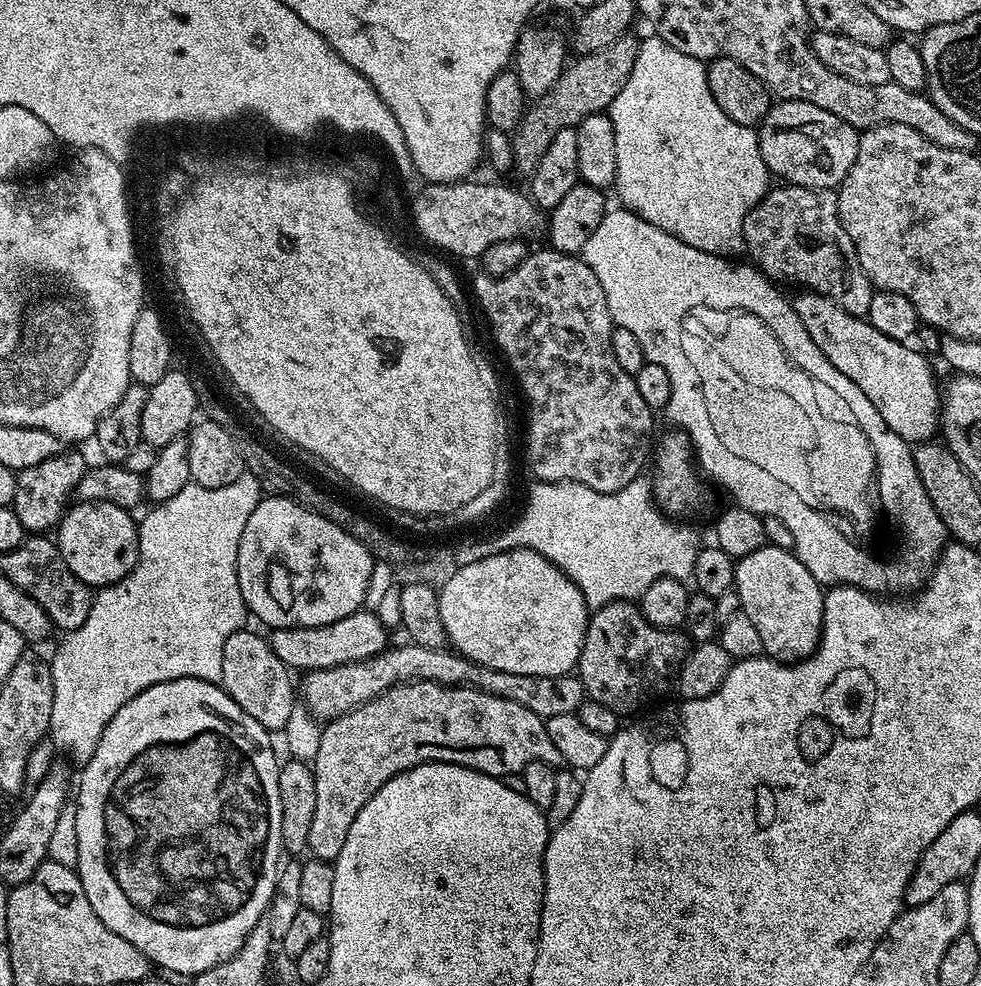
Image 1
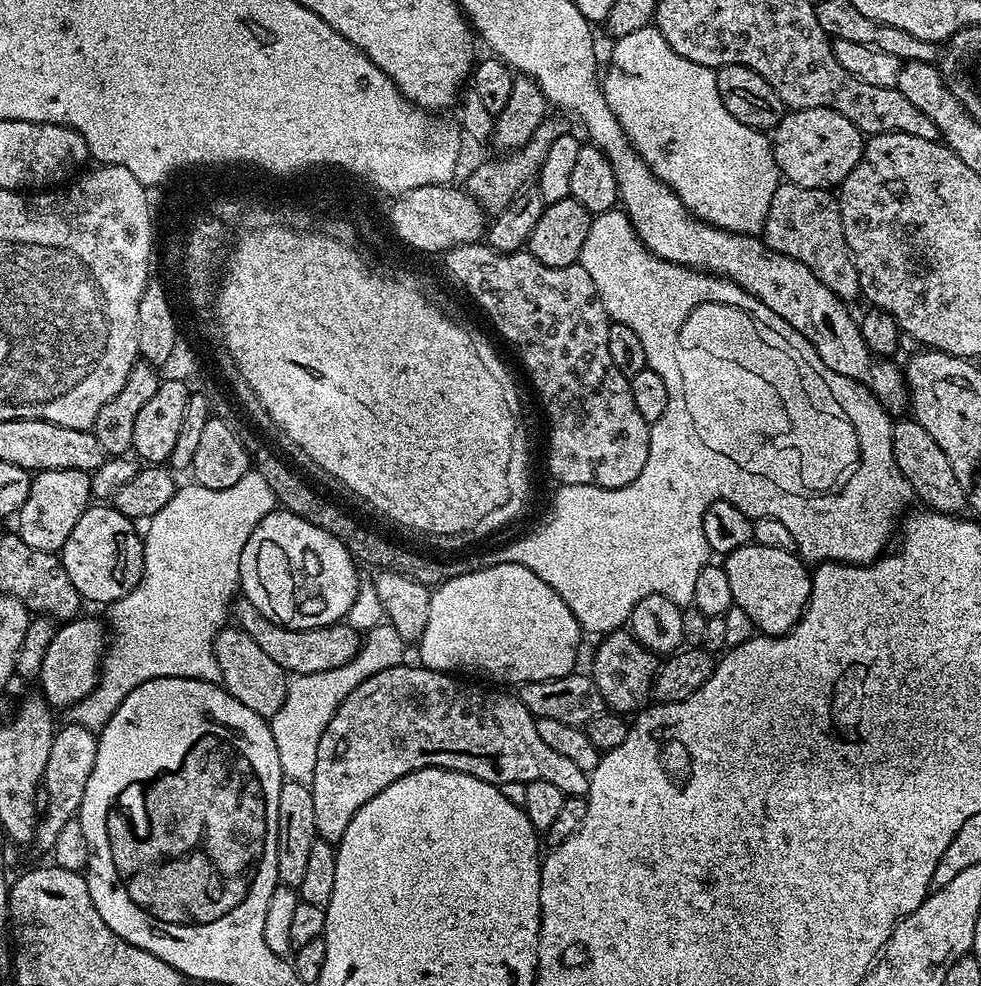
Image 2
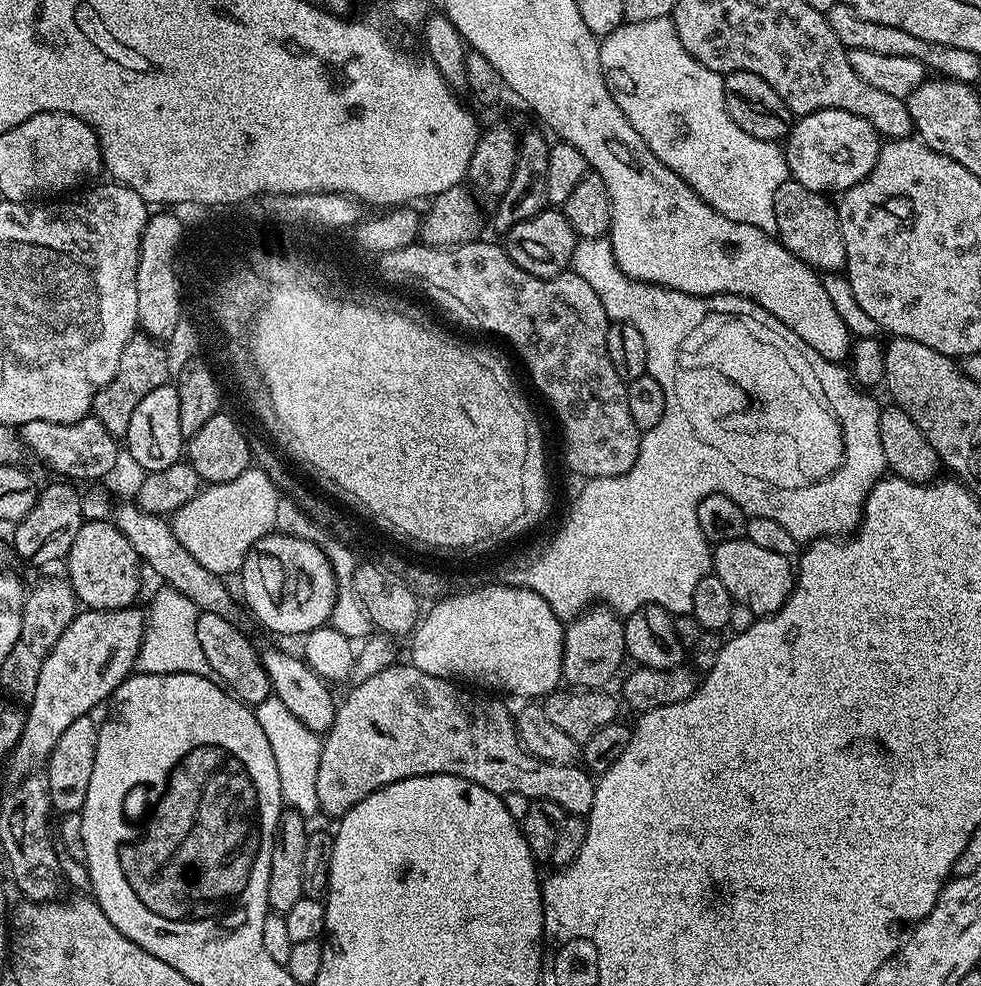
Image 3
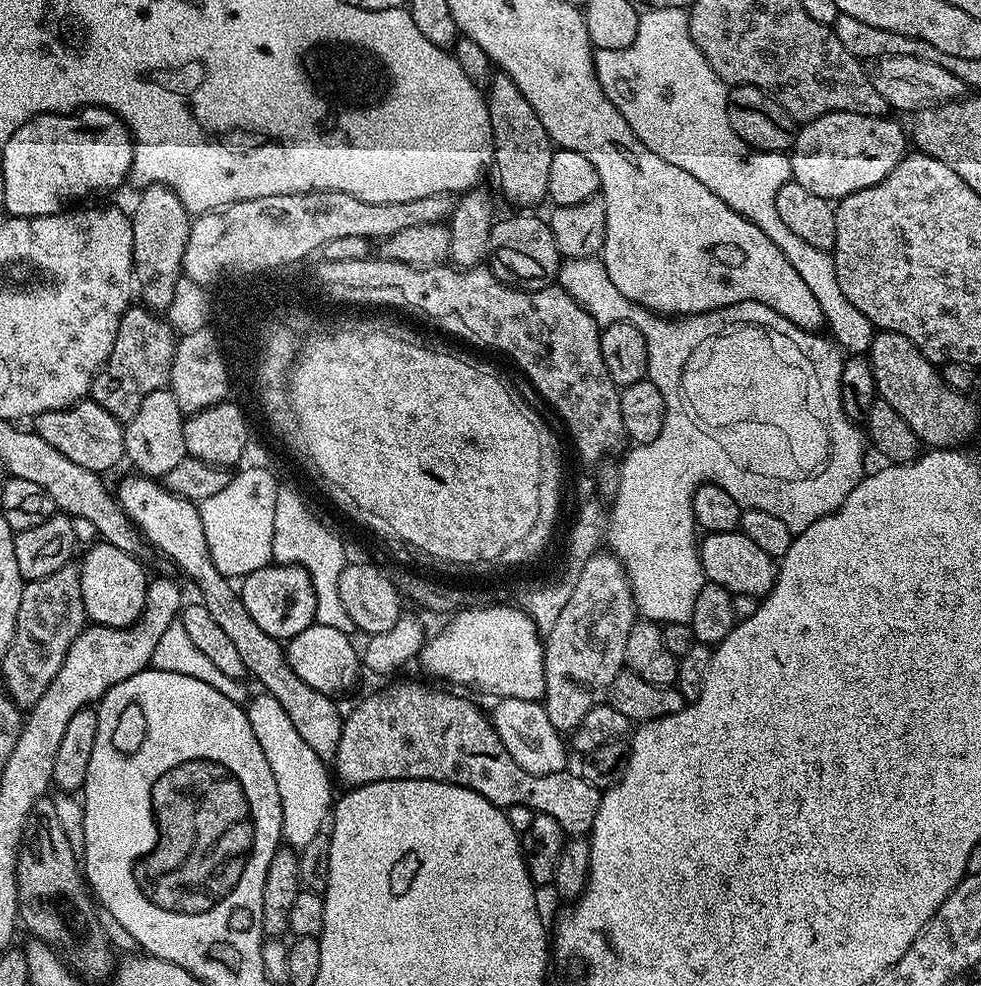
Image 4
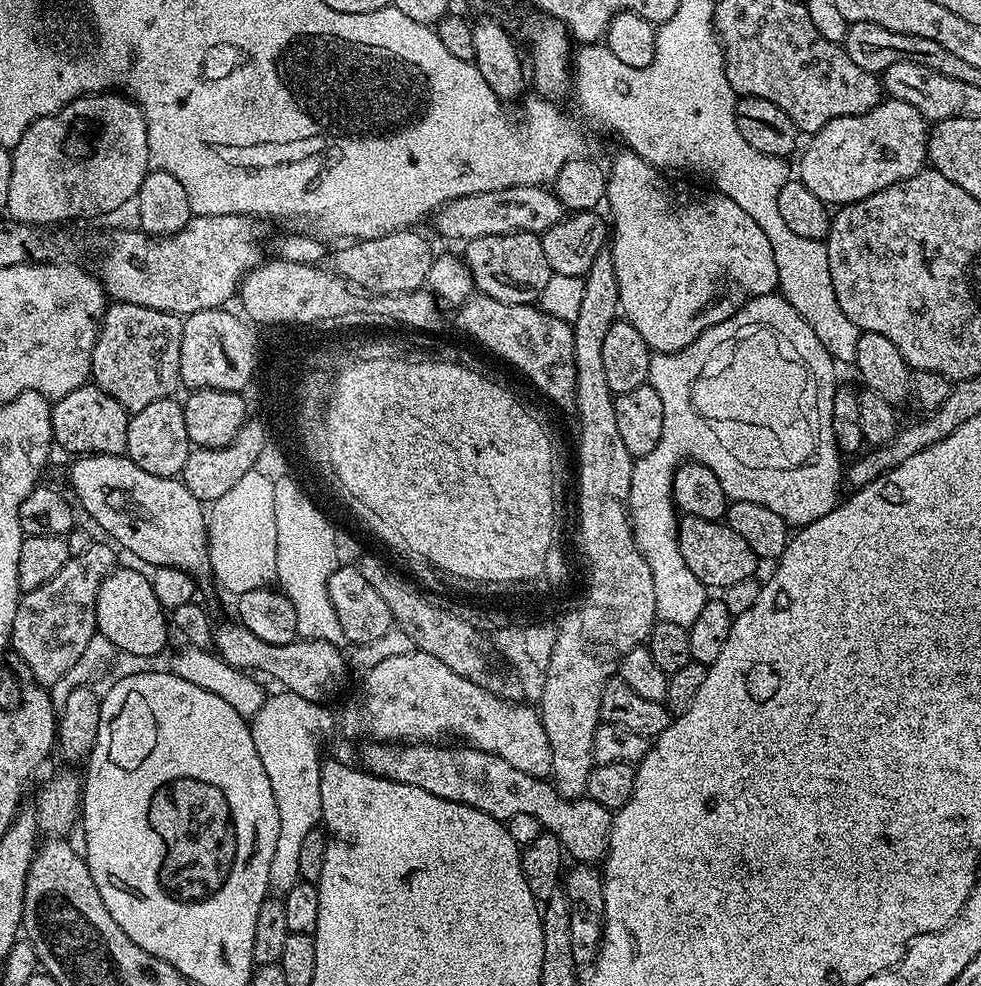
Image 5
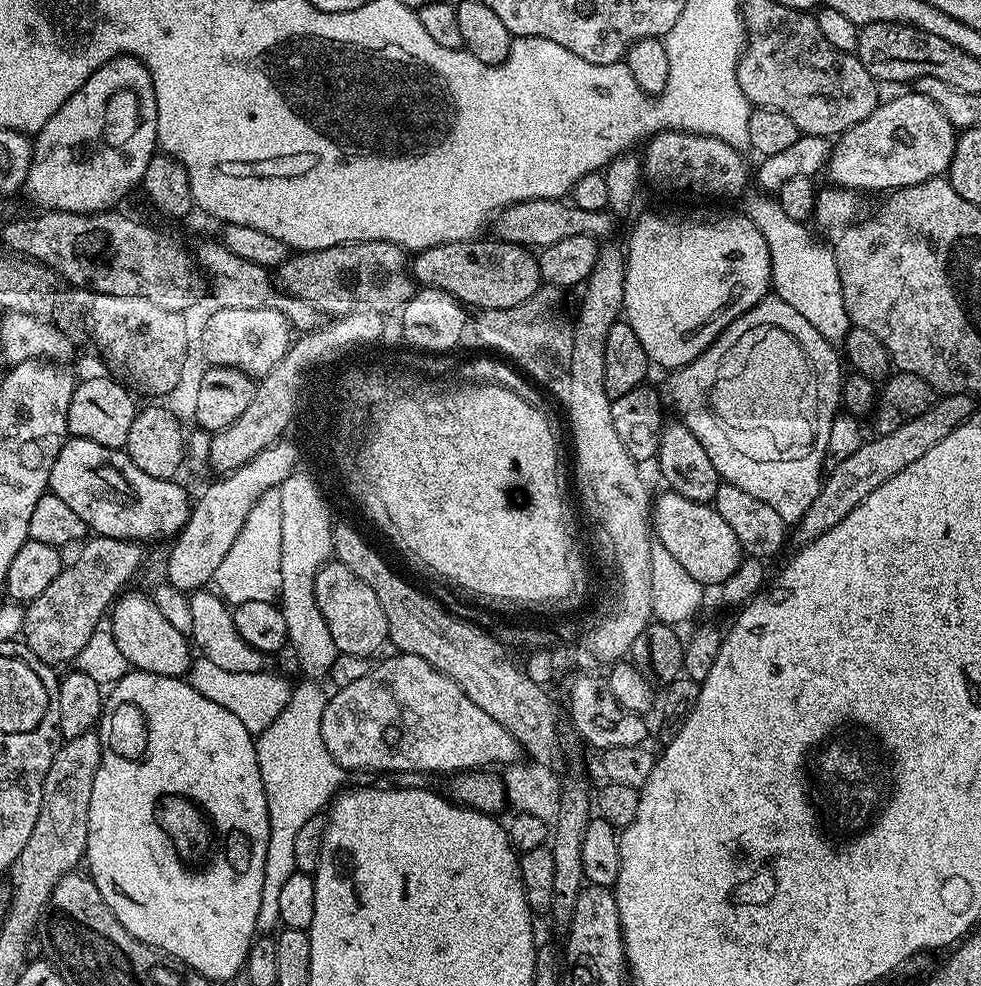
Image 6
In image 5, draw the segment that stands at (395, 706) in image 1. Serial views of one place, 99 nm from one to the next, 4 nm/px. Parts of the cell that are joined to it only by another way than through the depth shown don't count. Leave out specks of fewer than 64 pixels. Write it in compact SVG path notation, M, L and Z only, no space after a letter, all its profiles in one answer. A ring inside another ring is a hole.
M368 742L360 752L359 763L363 771L380 776L383 780L393 780L406 786L418 786L418 790L426 790L430 794L438 794L438 798L446 798L450 802L458 802L466 806L474 806L496 820L507 822L514 814L534 814L538 818L541 829L547 830L560 839L560 843L573 861L595 865L608 855L608 835L612 829L613 813L606 806L587 798L565 798L556 789L555 783L547 779L522 774L522 770L514 770L510 762L498 758L480 748L474 748L464 742Z

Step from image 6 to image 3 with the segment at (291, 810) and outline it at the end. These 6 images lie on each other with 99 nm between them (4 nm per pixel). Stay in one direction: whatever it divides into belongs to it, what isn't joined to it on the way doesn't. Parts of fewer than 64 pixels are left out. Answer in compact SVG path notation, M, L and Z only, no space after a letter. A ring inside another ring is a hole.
M275 694L255 705L254 711L258 718L258 726L262 726L262 734L266 734L266 742L270 742L270 750L274 750L274 766L278 766L278 782L280 798L287 807L298 810L306 818L312 818L320 812L318 802L318 762L320 761L321 737L312 732Z

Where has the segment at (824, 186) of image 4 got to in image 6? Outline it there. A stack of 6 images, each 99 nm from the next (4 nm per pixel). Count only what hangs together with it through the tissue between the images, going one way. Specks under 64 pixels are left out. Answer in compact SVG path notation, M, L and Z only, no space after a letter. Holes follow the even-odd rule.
M909 90L905 96L896 96L893 100L887 100L877 104L870 118L866 118L839 137L838 143L832 149L832 156L828 160L826 169L826 176L832 179L829 181L833 185L853 190L869 188L872 192L882 188L899 190L918 186L927 180L935 180L947 173L956 153L958 139L958 129L950 122L950 118L946 118L946 114L937 104L930 102L930 98L915 90Z

